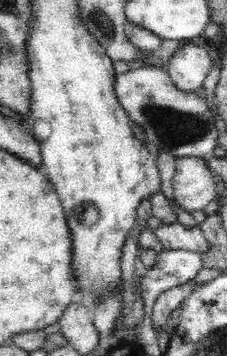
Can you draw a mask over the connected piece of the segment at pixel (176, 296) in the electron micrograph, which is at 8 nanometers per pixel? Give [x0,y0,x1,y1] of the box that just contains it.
[151,280,196,331]

